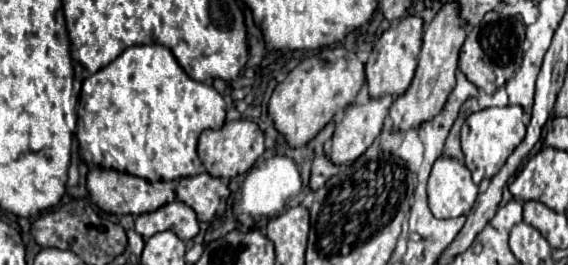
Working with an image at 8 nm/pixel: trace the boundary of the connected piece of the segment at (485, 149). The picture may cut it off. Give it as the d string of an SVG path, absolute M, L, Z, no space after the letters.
M506 105L506 107L488 107L482 111L472 113L462 125L461 149L464 153L464 163L472 171L472 179L478 185L484 177L492 177L504 165L508 155L518 147L522 137L526 135L526 125L522 121L522 107L520 105Z

